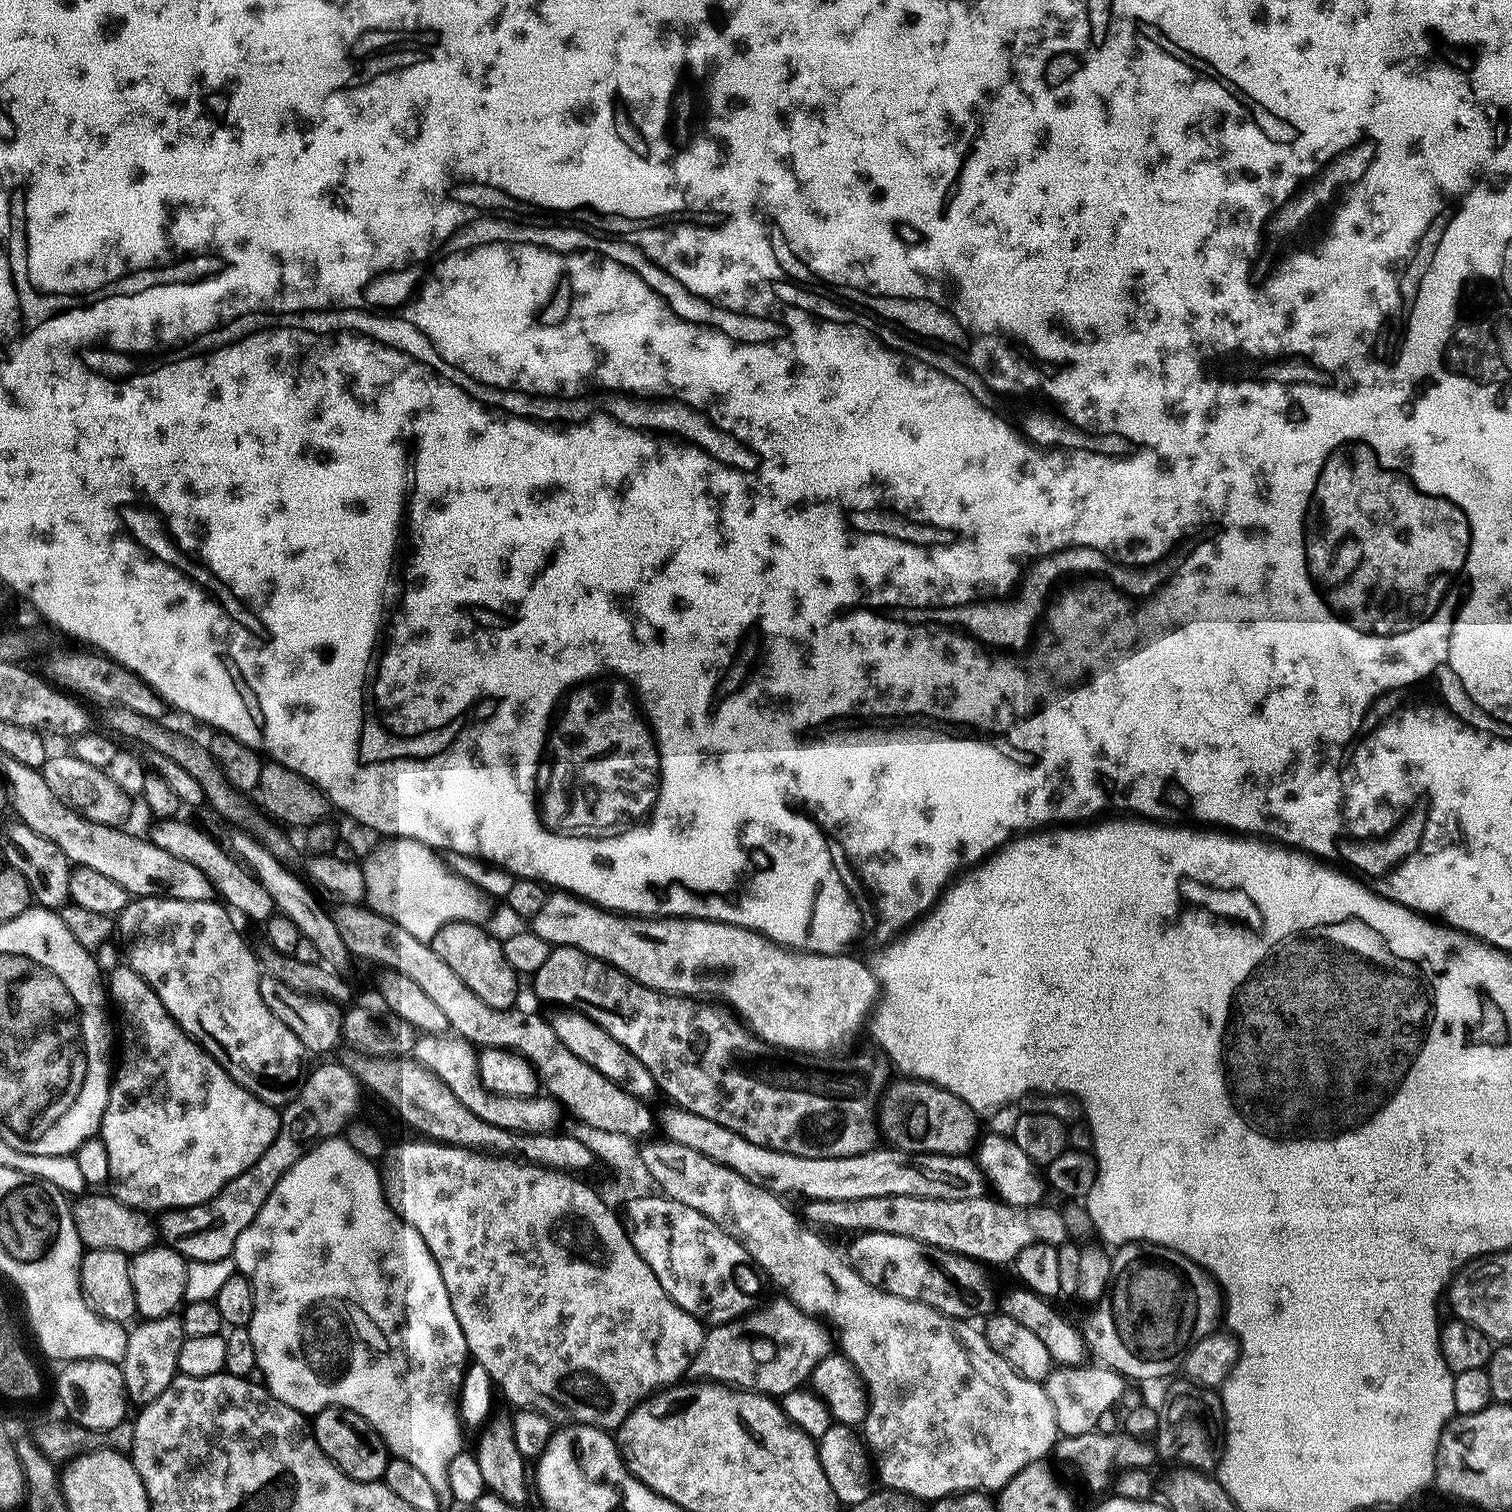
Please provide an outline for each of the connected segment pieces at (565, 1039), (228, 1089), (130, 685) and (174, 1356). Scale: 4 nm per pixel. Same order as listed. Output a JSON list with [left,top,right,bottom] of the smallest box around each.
[[550,1010,657,1098],[98,966,280,1210],[47,654,170,721],[122,1316,185,1406]]

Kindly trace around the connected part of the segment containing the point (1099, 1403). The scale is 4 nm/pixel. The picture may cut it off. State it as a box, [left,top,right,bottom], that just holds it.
[1042,1366,1126,1437]

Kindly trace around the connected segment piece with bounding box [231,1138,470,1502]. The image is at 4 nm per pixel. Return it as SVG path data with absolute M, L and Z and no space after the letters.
M324 1138L313 1144L305 1156L298 1158L298 1162L294 1162L294 1166L290 1166L290 1170L286 1170L286 1174L282 1174L278 1186L274 1186L274 1190L270 1190L270 1198L266 1198L262 1210L258 1210L254 1222L250 1222L250 1226L246 1226L246 1230L242 1230L242 1234L238 1234L238 1242L234 1246L231 1258L236 1261L237 1273L252 1283L252 1289L254 1290L254 1314L252 1315L252 1321L246 1327L250 1338L254 1338L254 1354L256 1355L256 1366L259 1375L264 1375L262 1377L262 1383L272 1393L272 1397L276 1400L286 1402L286 1406L290 1406L294 1410L305 1414L315 1414L327 1408L348 1408L352 1412L356 1412L382 1437L384 1445L388 1447L389 1453L395 1459L405 1460L406 1462L410 1462L410 1466L415 1466L430 1481L430 1486L434 1486L434 1494L437 1499L441 1502L447 1501L452 1494L450 1478L448 1477L448 1467L462 1450L463 1444L460 1443L464 1440L463 1434L460 1433L460 1428L462 1429L462 1416L458 1411L458 1401L460 1399L460 1391L464 1386L464 1374L470 1364L470 1353L466 1346L466 1338L462 1334L462 1326L458 1326L458 1318L454 1318L454 1306L450 1306L450 1294L446 1294L446 1282L442 1282L442 1274L438 1270L438 1266L434 1262L434 1258L430 1254L426 1242L422 1242L422 1234L418 1234L418 1230L411 1228L388 1205L388 1200L384 1197L382 1176L378 1171L377 1165L362 1154L358 1154L358 1150L354 1150L354 1146L347 1144L343 1138Z

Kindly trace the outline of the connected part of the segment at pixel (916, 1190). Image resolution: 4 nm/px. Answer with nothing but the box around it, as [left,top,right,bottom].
[658,1106,986,1200]

